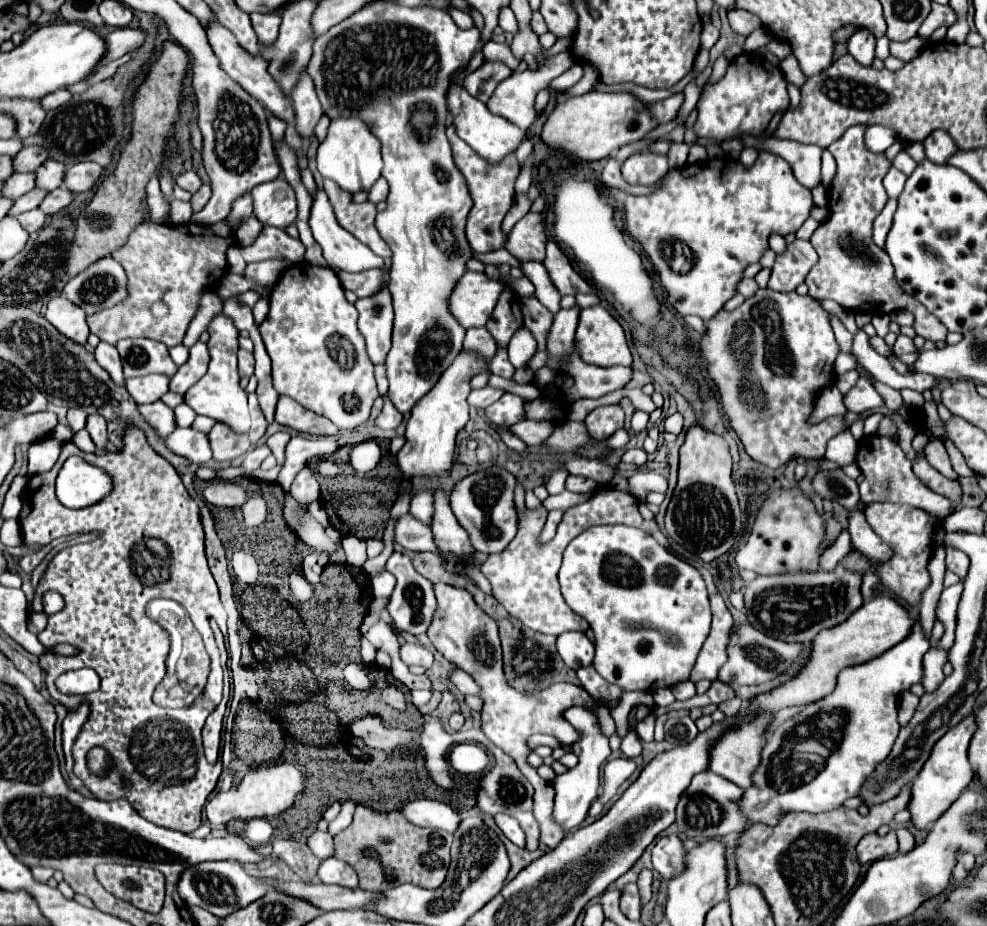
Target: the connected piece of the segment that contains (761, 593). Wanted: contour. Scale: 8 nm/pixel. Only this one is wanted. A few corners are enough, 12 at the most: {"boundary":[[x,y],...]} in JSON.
{"boundary":[[786,573],[744,587],[752,627],[812,643],[860,605],[862,575]]}

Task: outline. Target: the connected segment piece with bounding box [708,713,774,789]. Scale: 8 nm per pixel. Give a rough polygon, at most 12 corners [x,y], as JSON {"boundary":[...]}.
{"boundary":[[774,713],[724,729],[708,769],[752,785]]}

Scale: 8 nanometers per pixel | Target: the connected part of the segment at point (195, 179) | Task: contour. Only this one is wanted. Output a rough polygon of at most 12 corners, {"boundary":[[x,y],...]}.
{"boundary":[[194,171],[178,177],[178,187],[188,193],[196,193],[202,185]]}

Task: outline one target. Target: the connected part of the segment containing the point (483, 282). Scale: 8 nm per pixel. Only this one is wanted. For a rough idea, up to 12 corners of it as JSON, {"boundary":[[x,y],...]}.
{"boundary":[[468,271],[450,311],[466,329],[484,327],[502,279]]}

